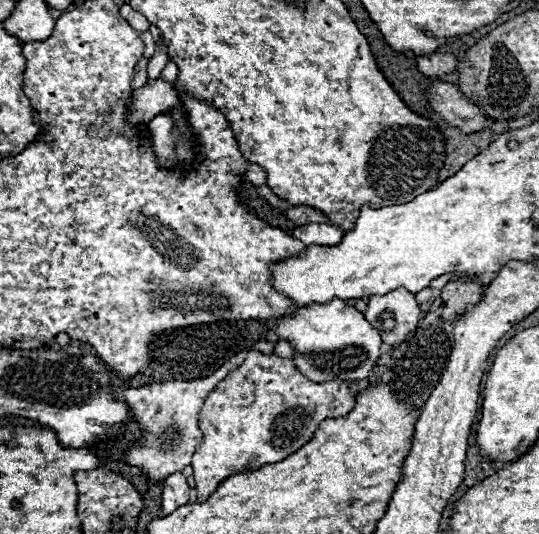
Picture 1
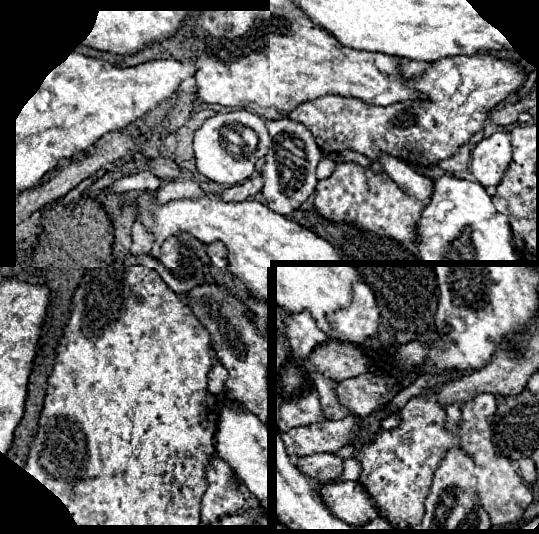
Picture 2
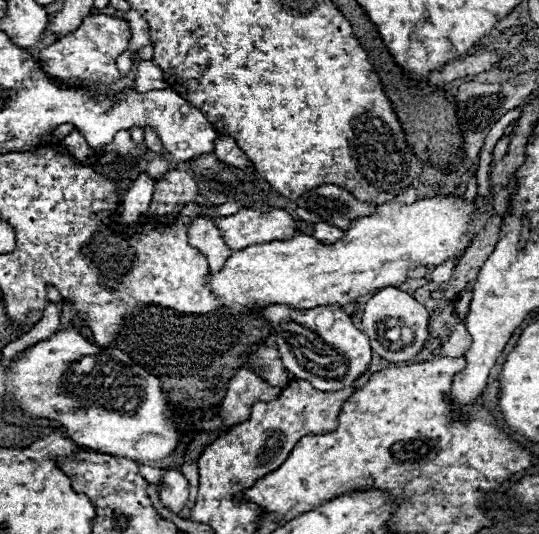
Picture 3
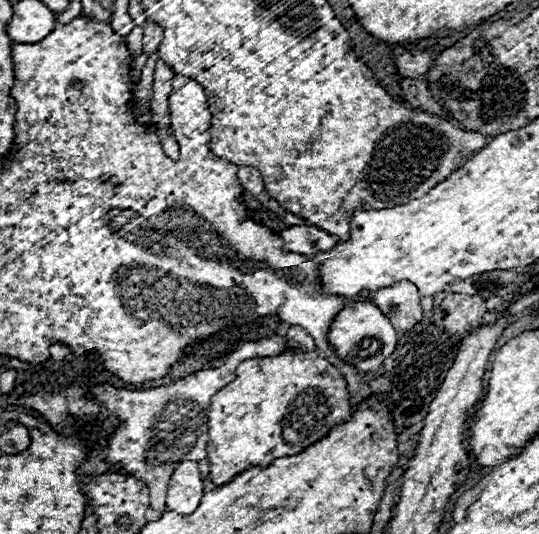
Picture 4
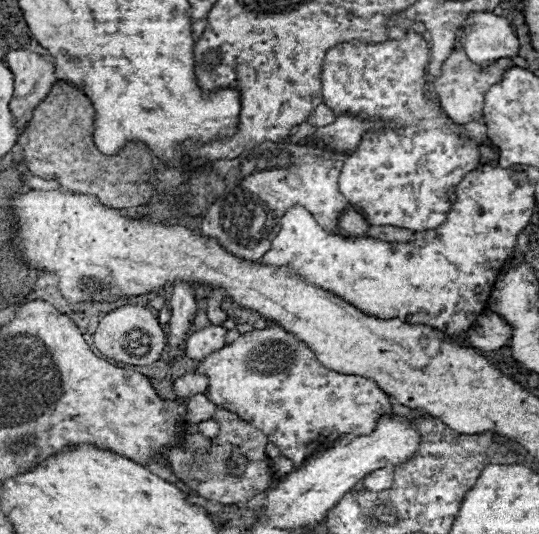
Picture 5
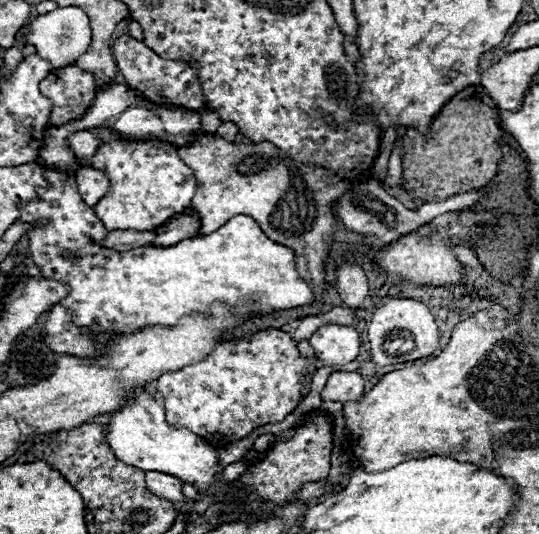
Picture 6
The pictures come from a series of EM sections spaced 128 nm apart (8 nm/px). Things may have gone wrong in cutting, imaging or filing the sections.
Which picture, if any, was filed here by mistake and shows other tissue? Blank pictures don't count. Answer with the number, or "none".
none

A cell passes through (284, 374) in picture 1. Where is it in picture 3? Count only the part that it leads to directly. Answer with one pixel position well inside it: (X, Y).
(231, 464)

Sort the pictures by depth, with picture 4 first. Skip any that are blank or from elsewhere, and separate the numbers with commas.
4, 1, 3, 2, 6, 5

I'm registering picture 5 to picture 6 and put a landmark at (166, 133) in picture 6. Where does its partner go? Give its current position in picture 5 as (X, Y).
(372, 133)

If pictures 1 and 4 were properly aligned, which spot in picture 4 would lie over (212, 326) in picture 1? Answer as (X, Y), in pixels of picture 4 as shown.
(221, 322)

